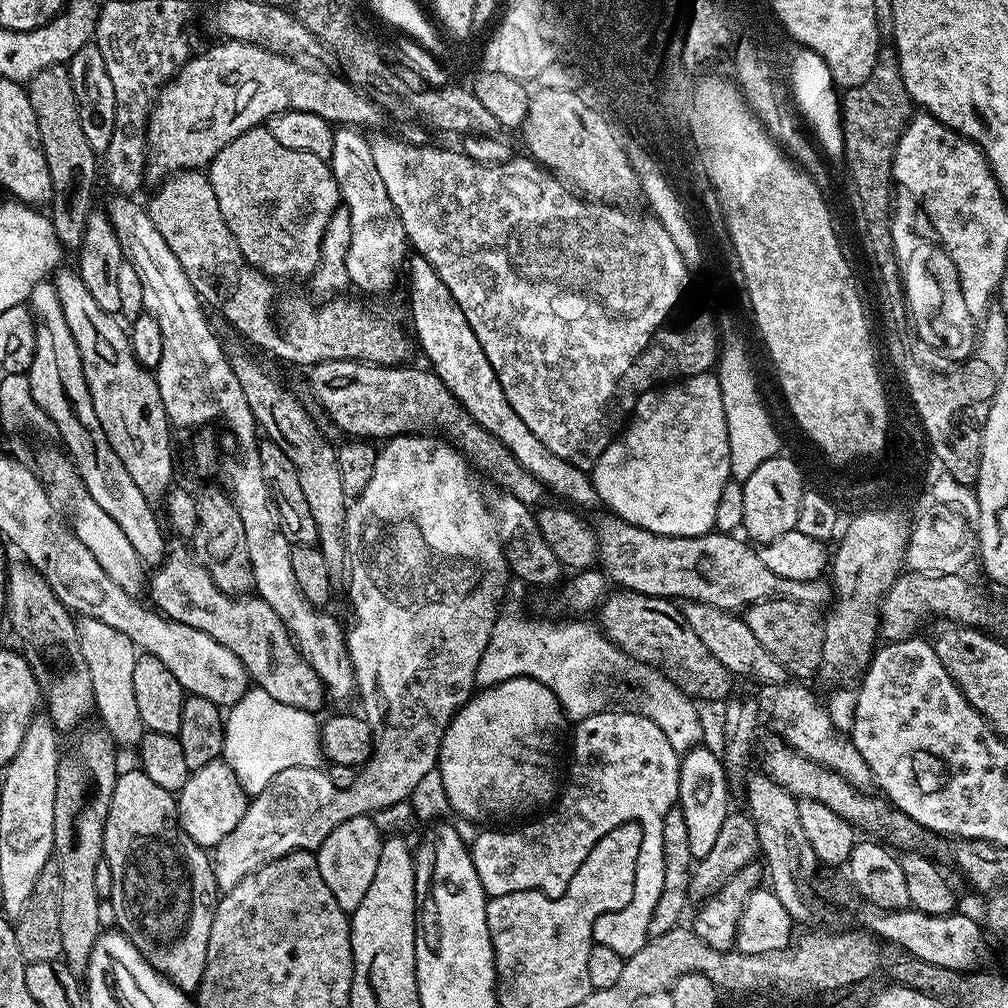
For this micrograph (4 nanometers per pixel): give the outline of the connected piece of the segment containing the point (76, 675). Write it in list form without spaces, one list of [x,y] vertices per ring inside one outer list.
[[[27,563],[12,564],[7,569],[8,575],[8,604],[6,624],[12,627],[16,635],[19,651],[29,666],[35,670],[36,678],[42,685],[42,696],[46,701],[46,715],[51,720],[57,733],[71,733],[85,723],[89,715],[93,715],[96,703],[94,702],[94,682],[90,682],[90,668],[86,666],[86,658],[82,658],[80,636],[76,632],[77,621],[73,613],[55,596],[54,590],[47,581]]]

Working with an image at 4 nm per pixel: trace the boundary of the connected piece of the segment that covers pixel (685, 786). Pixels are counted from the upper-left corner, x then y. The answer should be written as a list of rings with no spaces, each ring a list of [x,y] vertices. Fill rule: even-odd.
[[[697,746],[683,753],[680,761],[680,798],[678,807],[686,814],[686,830],[690,837],[690,854],[698,862],[710,854],[722,822],[726,822],[730,811],[728,776],[724,772],[724,762],[705,746]]]

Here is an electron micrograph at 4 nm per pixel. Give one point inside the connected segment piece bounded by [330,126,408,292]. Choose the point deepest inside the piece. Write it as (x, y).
(378, 242)

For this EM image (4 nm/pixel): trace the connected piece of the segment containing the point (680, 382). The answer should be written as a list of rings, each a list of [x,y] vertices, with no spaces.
[[[711,371],[699,372],[697,376],[685,376],[683,378],[677,379],[675,382],[665,383],[663,386],[657,386],[655,388],[648,389],[647,392],[643,394],[636,400],[636,405],[632,407],[630,413],[630,419],[627,421],[626,427],[612,439],[606,446],[606,450],[603,454],[599,456],[596,463],[592,465],[590,469],[590,475],[592,478],[592,488],[596,491],[596,499],[601,505],[605,504],[607,511],[609,513],[615,514],[627,523],[633,524],[635,527],[642,527],[648,531],[653,531],[654,534],[658,535],[670,535],[670,536],[700,536],[706,535],[715,529],[716,523],[714,522],[714,514],[716,513],[718,507],[718,497],[722,494],[722,486],[726,486],[726,482],[730,479],[732,471],[730,470],[730,442],[728,441],[728,426],[726,422],[726,413],[723,410],[722,404],[722,390],[719,388],[719,378],[716,374]]]

